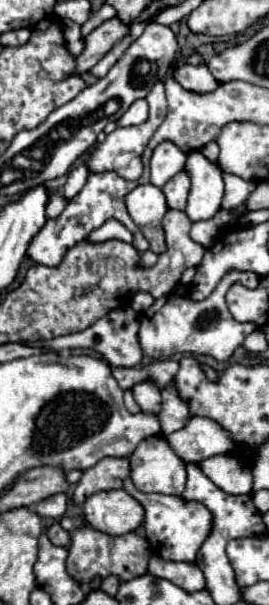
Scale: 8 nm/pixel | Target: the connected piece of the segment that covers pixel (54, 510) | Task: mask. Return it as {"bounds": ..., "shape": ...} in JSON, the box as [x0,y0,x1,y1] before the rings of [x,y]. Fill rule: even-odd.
{"bounds":[35,494,67,518],"shape":[[[53,494],[51,498],[45,498],[43,502],[35,504],[35,512],[41,518],[61,518],[65,514],[65,504],[67,496],[65,494]]]}

